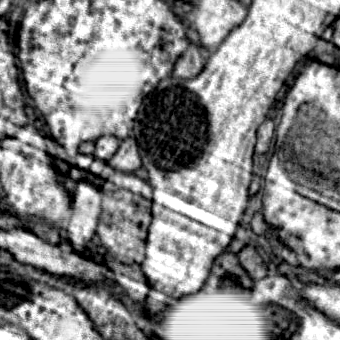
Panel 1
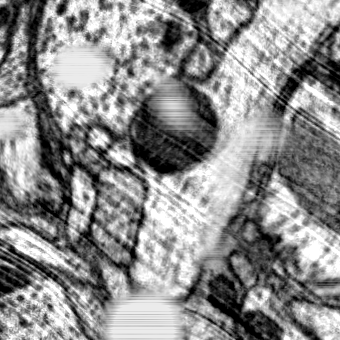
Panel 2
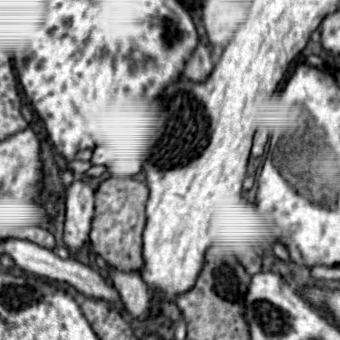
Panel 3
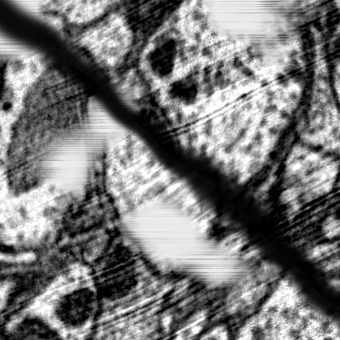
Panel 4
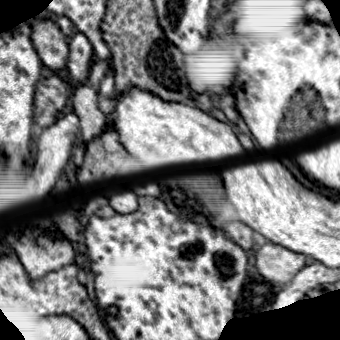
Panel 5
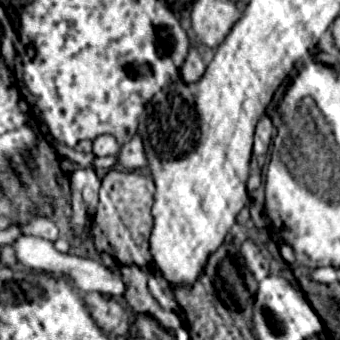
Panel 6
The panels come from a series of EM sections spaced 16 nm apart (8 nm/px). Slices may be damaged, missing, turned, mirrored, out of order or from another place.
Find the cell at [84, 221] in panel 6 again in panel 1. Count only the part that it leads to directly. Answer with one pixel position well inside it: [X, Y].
[85, 200]

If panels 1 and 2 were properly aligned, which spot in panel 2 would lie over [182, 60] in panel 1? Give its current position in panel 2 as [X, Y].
[191, 57]

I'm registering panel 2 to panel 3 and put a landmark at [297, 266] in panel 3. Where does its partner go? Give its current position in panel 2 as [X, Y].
[289, 282]

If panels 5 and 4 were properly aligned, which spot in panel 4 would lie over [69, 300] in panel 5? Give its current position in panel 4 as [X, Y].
[328, 115]

